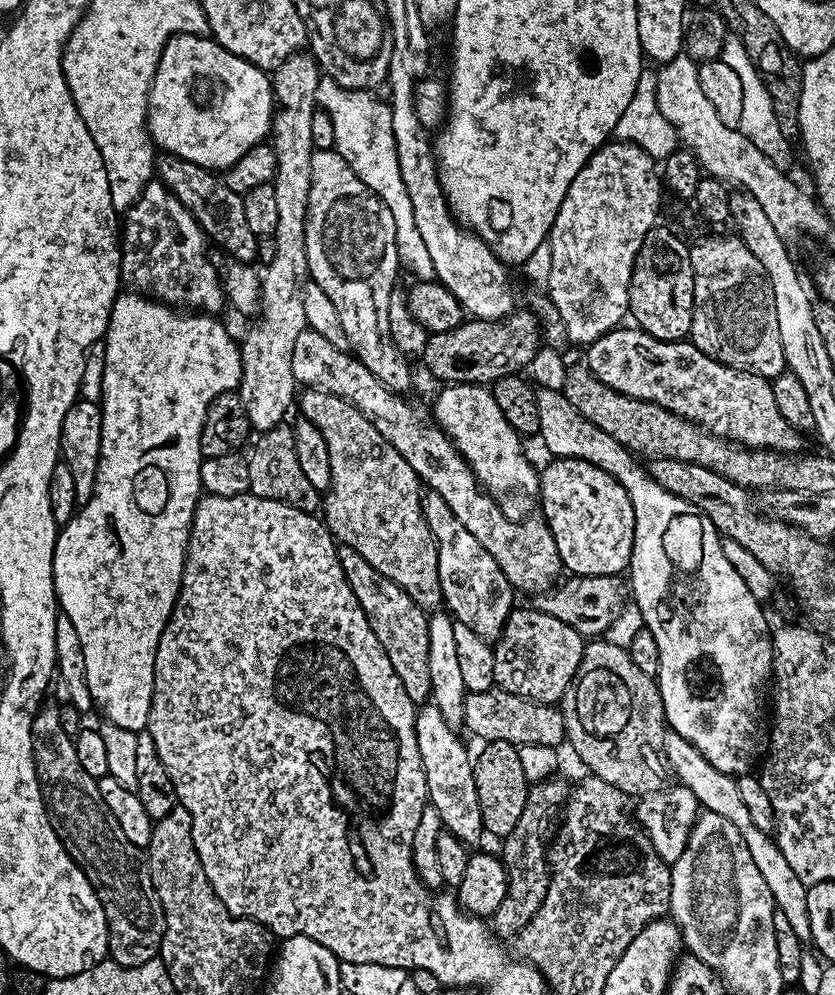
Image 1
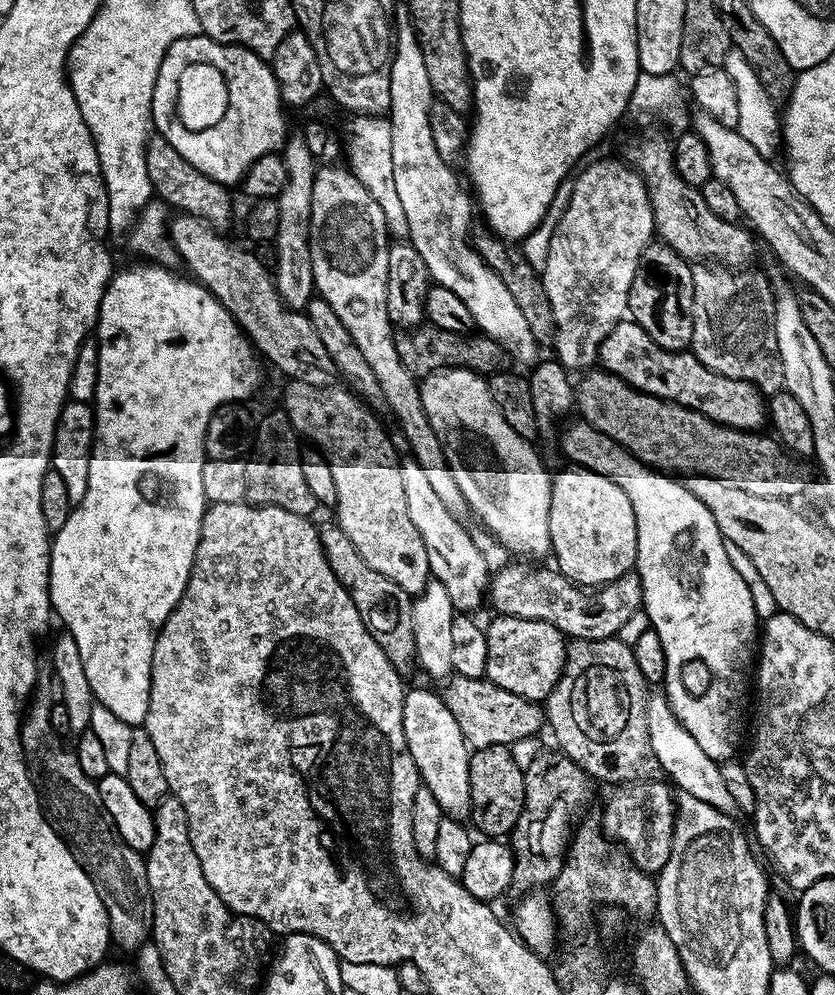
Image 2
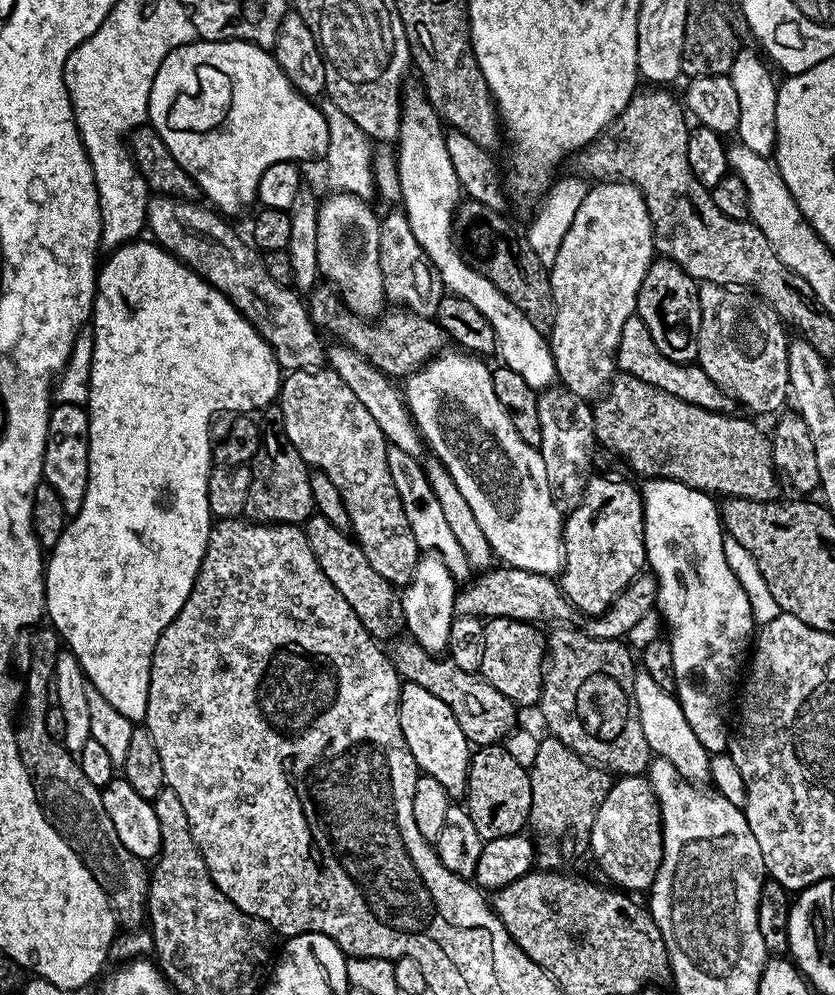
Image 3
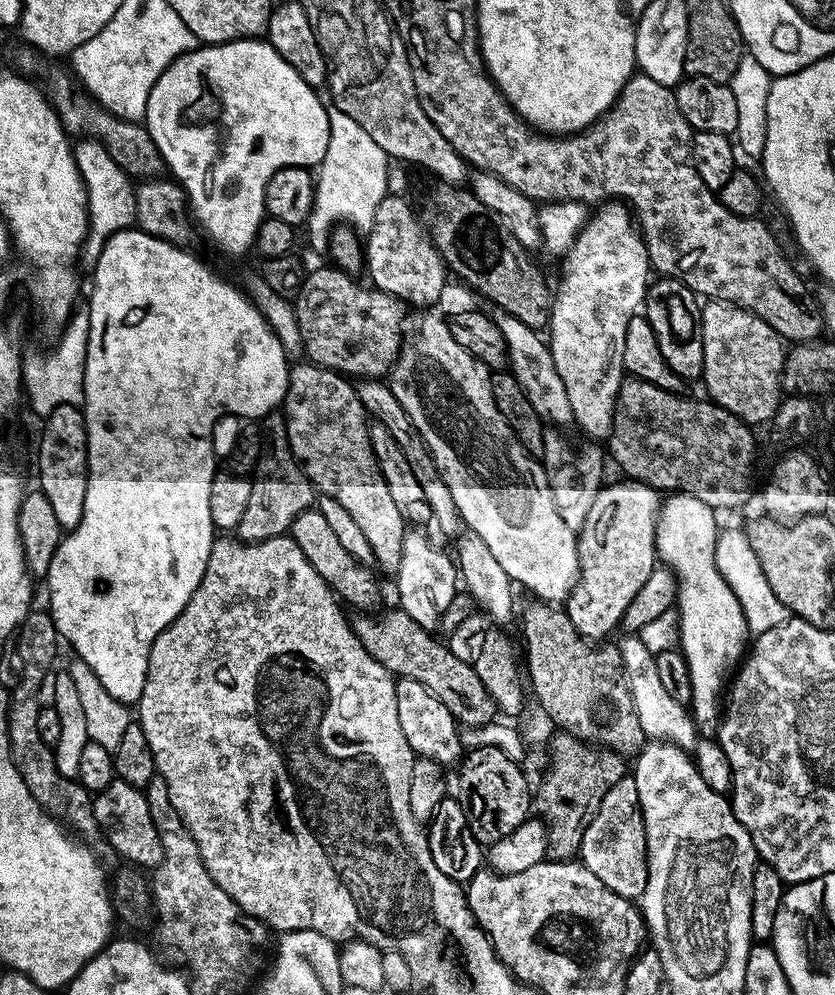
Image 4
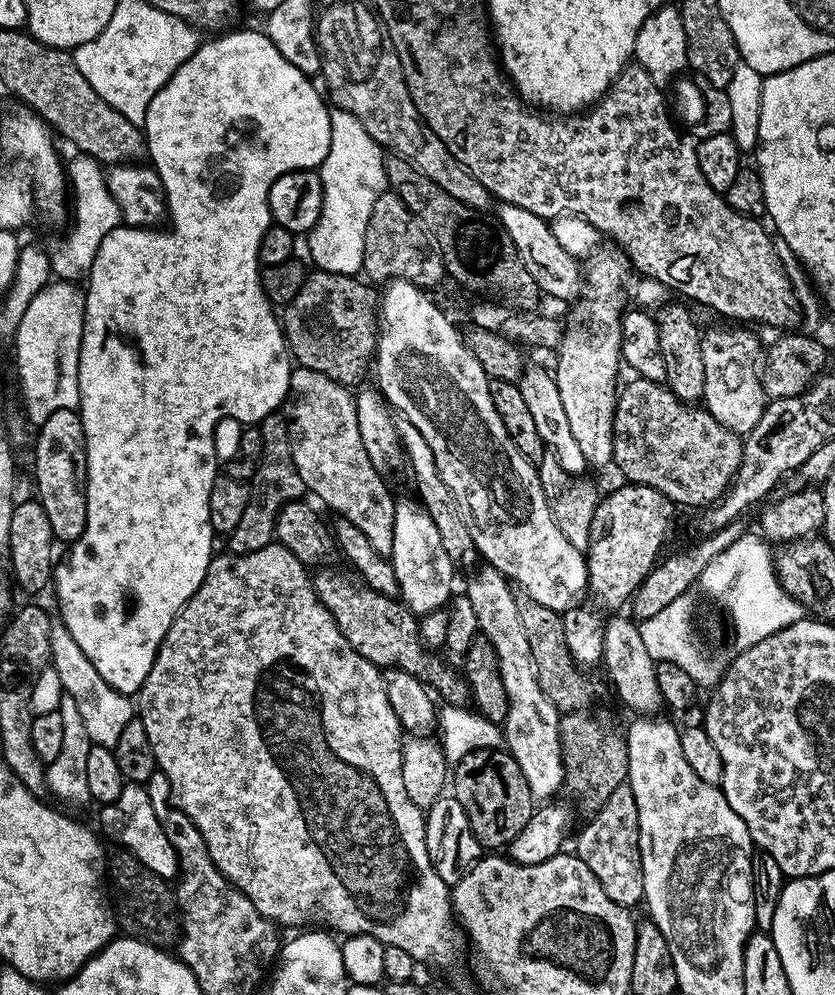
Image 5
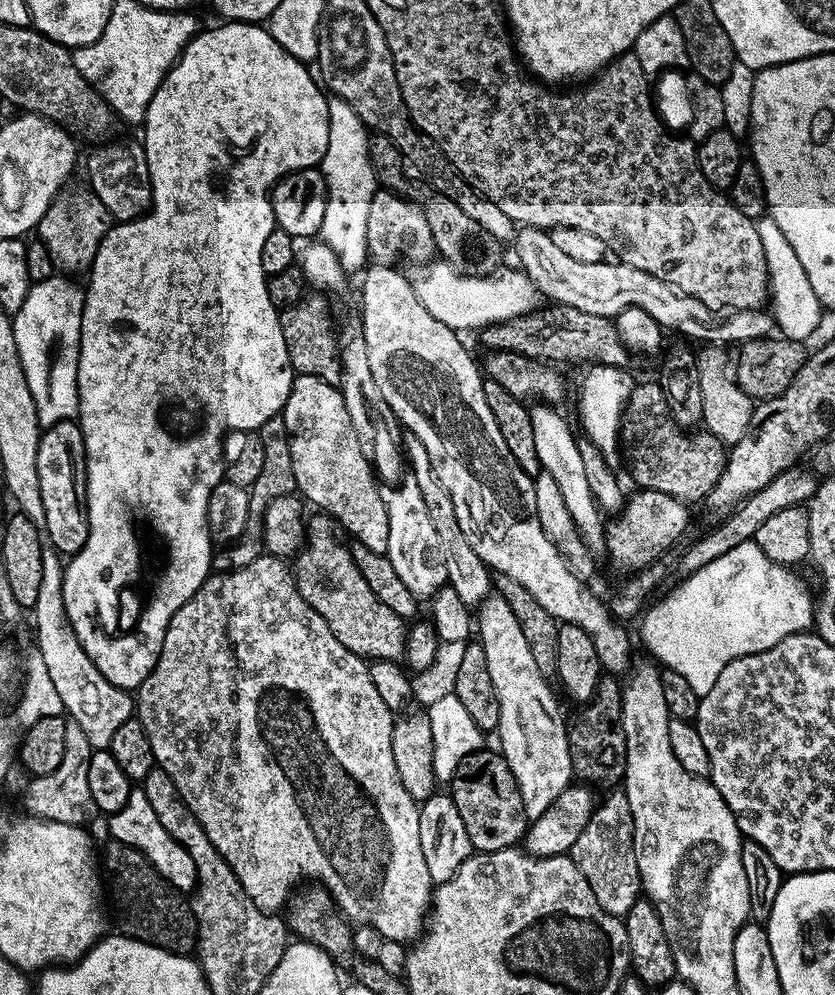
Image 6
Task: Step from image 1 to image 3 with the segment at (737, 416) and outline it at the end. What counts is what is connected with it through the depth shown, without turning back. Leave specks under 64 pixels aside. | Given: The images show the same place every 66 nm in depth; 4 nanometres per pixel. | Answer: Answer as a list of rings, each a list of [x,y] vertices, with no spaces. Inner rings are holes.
[[[635,314],[626,322],[626,326],[622,326],[620,331],[616,366],[619,371],[627,375],[636,375],[644,382],[648,382],[650,386],[656,386],[675,398],[684,399],[686,402],[704,407],[708,411],[724,412],[731,409],[731,404],[734,404],[733,397],[722,391],[695,363],[670,362],[670,358],[666,358],[666,354],[662,354],[658,350],[658,346],[654,346],[654,338],[650,338],[650,330],[646,330],[640,317]]]

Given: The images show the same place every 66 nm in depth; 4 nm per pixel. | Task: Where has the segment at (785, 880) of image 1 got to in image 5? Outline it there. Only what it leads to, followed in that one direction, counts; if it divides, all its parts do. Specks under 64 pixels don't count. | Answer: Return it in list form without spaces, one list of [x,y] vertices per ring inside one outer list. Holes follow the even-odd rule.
[[[612,614],[607,617],[604,626],[604,659],[602,668],[608,671],[620,700],[636,714],[656,714],[661,711],[662,701],[656,677],[657,661],[650,658],[646,646],[642,643],[640,625],[637,621],[624,614]]]

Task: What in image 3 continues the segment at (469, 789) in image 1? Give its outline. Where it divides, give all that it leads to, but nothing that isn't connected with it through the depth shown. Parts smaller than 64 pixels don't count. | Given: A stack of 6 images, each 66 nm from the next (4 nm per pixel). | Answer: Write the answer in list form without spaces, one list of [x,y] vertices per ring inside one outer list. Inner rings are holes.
[[[405,683],[401,687],[399,705],[402,734],[406,738],[406,746],[410,746],[410,754],[414,754],[417,769],[425,776],[438,778],[438,783],[447,790],[449,797],[463,797],[468,787],[470,745],[462,734],[462,726],[458,726],[454,714],[450,714],[450,706],[446,706],[446,702],[442,702],[442,698],[434,698],[434,694],[430,694],[430,690],[410,683]]]

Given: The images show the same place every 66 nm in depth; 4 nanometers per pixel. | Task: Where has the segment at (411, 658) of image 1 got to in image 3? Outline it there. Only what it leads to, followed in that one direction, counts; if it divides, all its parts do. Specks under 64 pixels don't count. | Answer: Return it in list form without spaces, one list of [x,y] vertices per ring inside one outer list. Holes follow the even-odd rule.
[[[313,514],[309,520],[304,521],[302,527],[306,534],[306,542],[310,542],[310,550],[314,550],[314,558],[318,558],[322,574],[326,574],[326,578],[334,582],[334,590],[338,590],[338,594],[342,594],[342,598],[350,602],[364,629],[380,642],[399,637],[405,631],[405,626],[401,593],[397,585],[382,578],[382,574],[378,574],[378,570],[370,566],[366,554],[355,539],[349,533],[338,530],[338,526],[326,522],[326,518]]]

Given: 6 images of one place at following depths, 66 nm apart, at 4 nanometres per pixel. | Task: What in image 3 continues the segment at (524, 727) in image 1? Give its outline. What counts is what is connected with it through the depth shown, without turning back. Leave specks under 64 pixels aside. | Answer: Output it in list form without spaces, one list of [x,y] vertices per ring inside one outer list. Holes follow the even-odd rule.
[[[411,638],[397,639],[392,646],[390,659],[401,681],[423,686],[425,690],[430,690],[430,694],[434,694],[434,698],[442,698],[442,702],[450,706],[450,714],[454,714],[458,726],[462,726],[462,734],[469,745],[495,744],[503,741],[517,727],[517,705],[506,698],[506,694],[494,690],[494,686],[490,686],[490,682],[486,682],[477,673],[454,666],[450,658],[426,651],[419,642]]]

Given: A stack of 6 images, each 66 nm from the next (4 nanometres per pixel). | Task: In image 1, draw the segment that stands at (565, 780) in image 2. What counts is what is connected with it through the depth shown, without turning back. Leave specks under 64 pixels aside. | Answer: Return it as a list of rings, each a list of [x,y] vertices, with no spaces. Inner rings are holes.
[[[556,779],[542,780],[529,787],[526,806],[522,806],[518,826],[514,826],[514,830],[510,830],[510,834],[502,840],[504,844],[502,859],[508,885],[506,898],[502,898],[502,906],[498,906],[496,913],[490,917],[490,927],[504,942],[511,941],[520,935],[520,931],[532,921],[534,914],[538,914],[546,898],[550,875],[548,866],[550,841],[554,835],[554,825],[561,815],[564,801],[567,800],[570,791],[570,784]]]

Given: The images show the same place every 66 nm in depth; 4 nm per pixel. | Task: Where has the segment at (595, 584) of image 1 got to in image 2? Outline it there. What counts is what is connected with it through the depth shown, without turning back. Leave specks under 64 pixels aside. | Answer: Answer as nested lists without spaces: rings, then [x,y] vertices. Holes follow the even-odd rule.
[[[506,566],[493,573],[488,600],[499,615],[530,618],[550,622],[571,639],[611,640],[632,620],[635,612],[644,606],[642,582],[635,570],[622,574],[614,582],[587,590],[566,579],[557,569],[528,570],[520,566]]]

